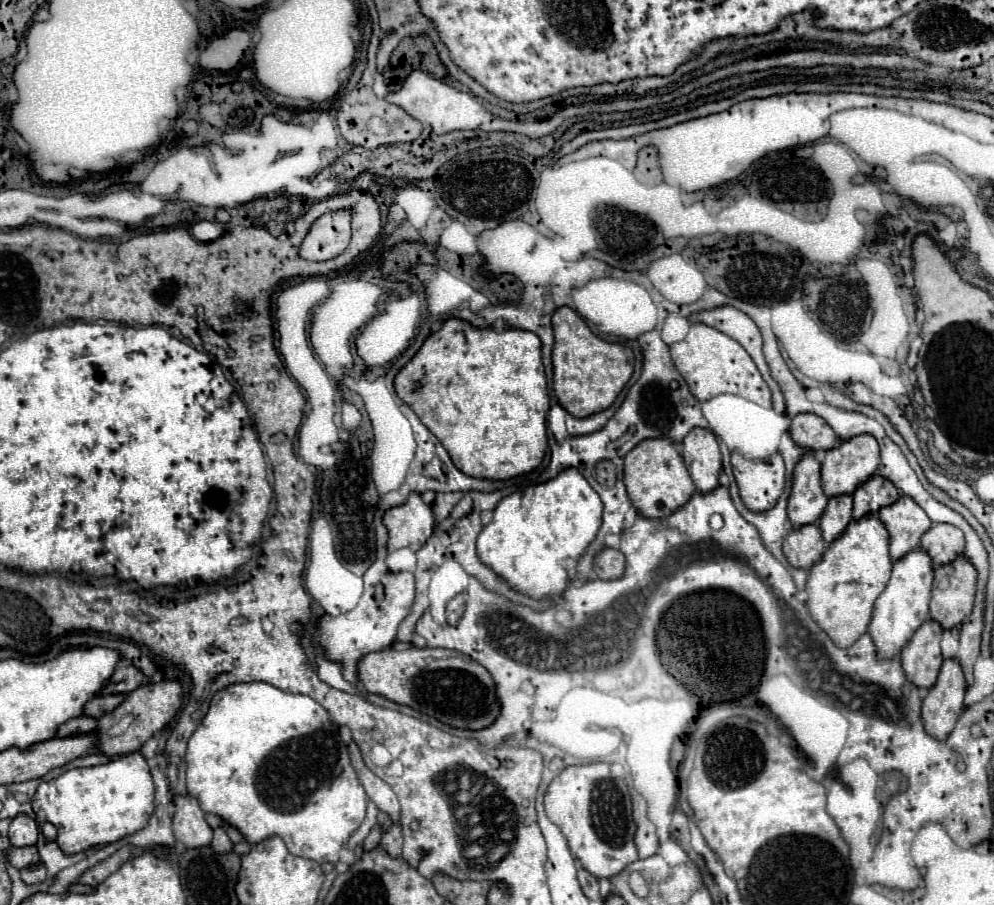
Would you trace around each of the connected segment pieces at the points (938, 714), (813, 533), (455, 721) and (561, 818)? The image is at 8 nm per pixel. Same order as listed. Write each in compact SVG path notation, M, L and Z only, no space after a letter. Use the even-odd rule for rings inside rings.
M953 657L945 659L941 665L937 683L929 689L921 707L921 717L927 733L939 739L947 739L947 735L955 727L965 707L963 705L965 689L967 689L967 683L957 659Z
M811 523L811 525L801 525L799 529L793 529L785 537L783 553L793 567L809 569L815 561L819 561L825 545L827 543L823 541L819 527L815 523Z
M383 649L369 653L357 665L357 677L367 691L379 693L395 703L409 705L421 713L427 713L451 727L483 729L499 715L499 703L495 701L495 683L487 669L463 653L449 649Z
M607 763L565 767L547 787L545 811L563 831L571 853L591 875L609 879L637 859L637 847L633 841L637 825L631 815L627 783L621 777L613 777Z

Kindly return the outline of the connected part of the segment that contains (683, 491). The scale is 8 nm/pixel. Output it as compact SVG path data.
M667 437L643 439L625 457L623 483L627 487L629 499L643 517L667 517L677 507L685 505L695 491L695 483L683 463L677 445Z

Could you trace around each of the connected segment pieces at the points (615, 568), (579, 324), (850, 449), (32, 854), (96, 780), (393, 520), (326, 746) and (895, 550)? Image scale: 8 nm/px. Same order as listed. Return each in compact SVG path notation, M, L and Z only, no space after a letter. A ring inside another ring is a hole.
M601 549L595 555L593 571L599 579L617 579L623 575L625 569L625 557L617 549Z
M571 307L553 313L553 391L573 417L587 417L607 409L633 373L633 351L623 343L609 343L591 333L587 323Z
M869 433L855 435L847 441L843 441L839 447L833 447L825 451L825 461L821 463L821 481L823 491L827 497L835 497L839 493L851 495L863 481L867 481L871 475L875 475L879 467L879 445L877 439Z
M31 845L31 847L11 847L9 855L11 855L11 865L15 869L25 869L31 863L39 861L39 853L37 853L35 845Z
M135 751L105 765L69 769L57 779L43 781L33 797L33 811L37 823L53 823L57 827L57 845L65 855L73 855L141 831L155 809L153 793L149 765Z
M409 493L407 503L391 507L383 515L383 525L387 527L387 551L409 547L419 551L423 543L433 535L435 517L429 505L421 501L419 493Z
M235 683L225 687L223 691L217 691L211 699L209 711L203 719L203 723L197 727L197 731L191 735L189 743L187 743L187 753L185 753L185 763L187 763L187 793L197 797L201 803L201 809L205 813L215 813L221 819L225 819L229 825L237 827L241 831L241 835L245 837L247 843L259 843L271 835L279 835L287 849L297 855L297 857L305 857L305 859L313 859L317 863L337 863L339 861L339 851L341 847L349 841L351 833L361 825L361 821L365 819L365 807L367 807L367 795L365 789L361 787L357 773L351 765L349 753L347 753L347 745L343 743L343 739L339 737L339 727L335 721L331 721L329 713L311 697L307 695L293 695L287 691L281 691L269 683Z
M907 495L899 497L893 505L887 505L879 511L879 519L889 531L889 551L891 559L897 561L907 551L917 549L921 535L933 525L927 513Z

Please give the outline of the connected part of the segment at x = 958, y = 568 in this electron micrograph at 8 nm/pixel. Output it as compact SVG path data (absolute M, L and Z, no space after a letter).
M965 555L935 569L933 597L931 597L931 619L941 623L943 629L961 625L973 609L977 587L977 569Z

